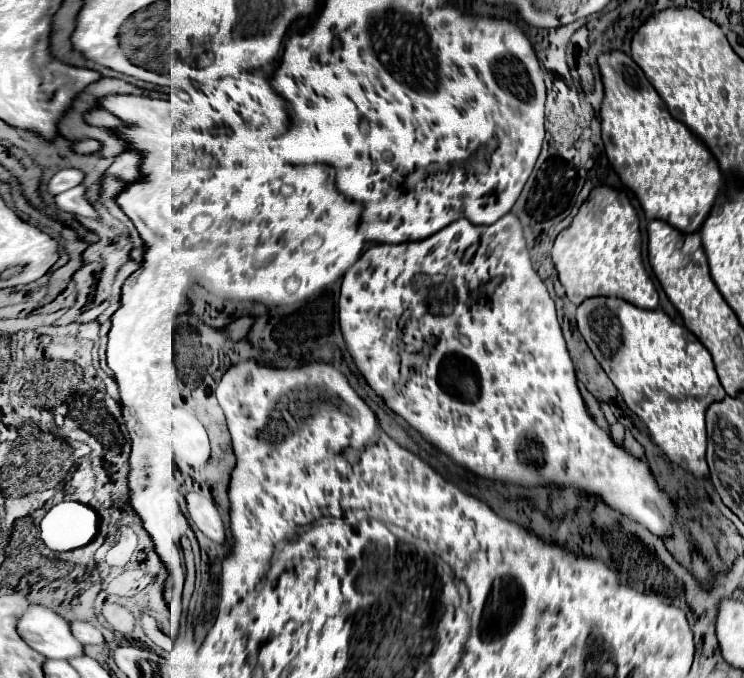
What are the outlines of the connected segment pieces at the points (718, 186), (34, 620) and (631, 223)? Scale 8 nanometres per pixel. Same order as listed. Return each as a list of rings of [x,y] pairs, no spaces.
[[[609,50],[599,56],[597,64],[605,86],[601,106],[603,144],[621,182],[635,192],[649,220],[665,220],[681,232],[699,230],[725,188],[715,156],[703,140],[669,114],[665,102],[629,54]]]
[[[29,602],[23,618],[19,618],[19,636],[45,658],[67,660],[83,654],[81,642],[77,642],[69,630],[69,622],[53,610]]]
[[[613,186],[593,188],[573,222],[559,232],[551,258],[567,298],[573,304],[581,304],[591,296],[617,296],[639,308],[651,310],[659,304],[655,284],[641,260],[639,214],[627,196],[627,190]]]

